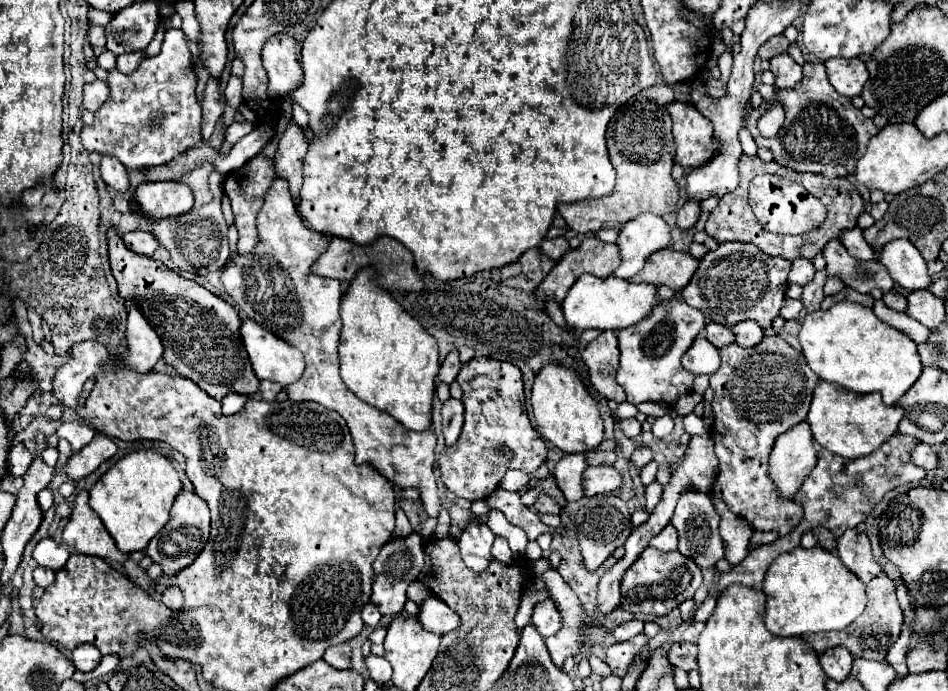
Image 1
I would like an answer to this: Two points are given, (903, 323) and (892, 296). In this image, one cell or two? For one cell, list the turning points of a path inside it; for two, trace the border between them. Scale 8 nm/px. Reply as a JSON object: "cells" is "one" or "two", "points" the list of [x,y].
{"cells":"two","points":[[882,300],[884,301],[884,304],[888,306],[888,308],[891,308],[892,310],[896,310],[898,312],[905,312]]}

